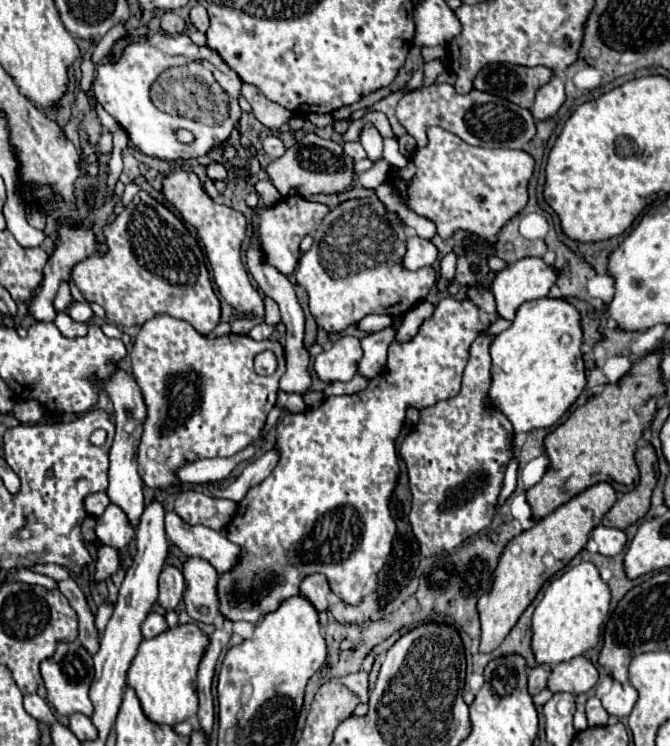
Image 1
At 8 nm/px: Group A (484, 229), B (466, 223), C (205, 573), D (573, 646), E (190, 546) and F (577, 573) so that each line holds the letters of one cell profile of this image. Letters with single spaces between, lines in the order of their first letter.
A B
C
D F
E

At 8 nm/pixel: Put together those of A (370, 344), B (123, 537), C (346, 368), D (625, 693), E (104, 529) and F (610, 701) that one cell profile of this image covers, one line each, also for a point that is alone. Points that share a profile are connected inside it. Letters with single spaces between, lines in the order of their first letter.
A
B E
C
D F

